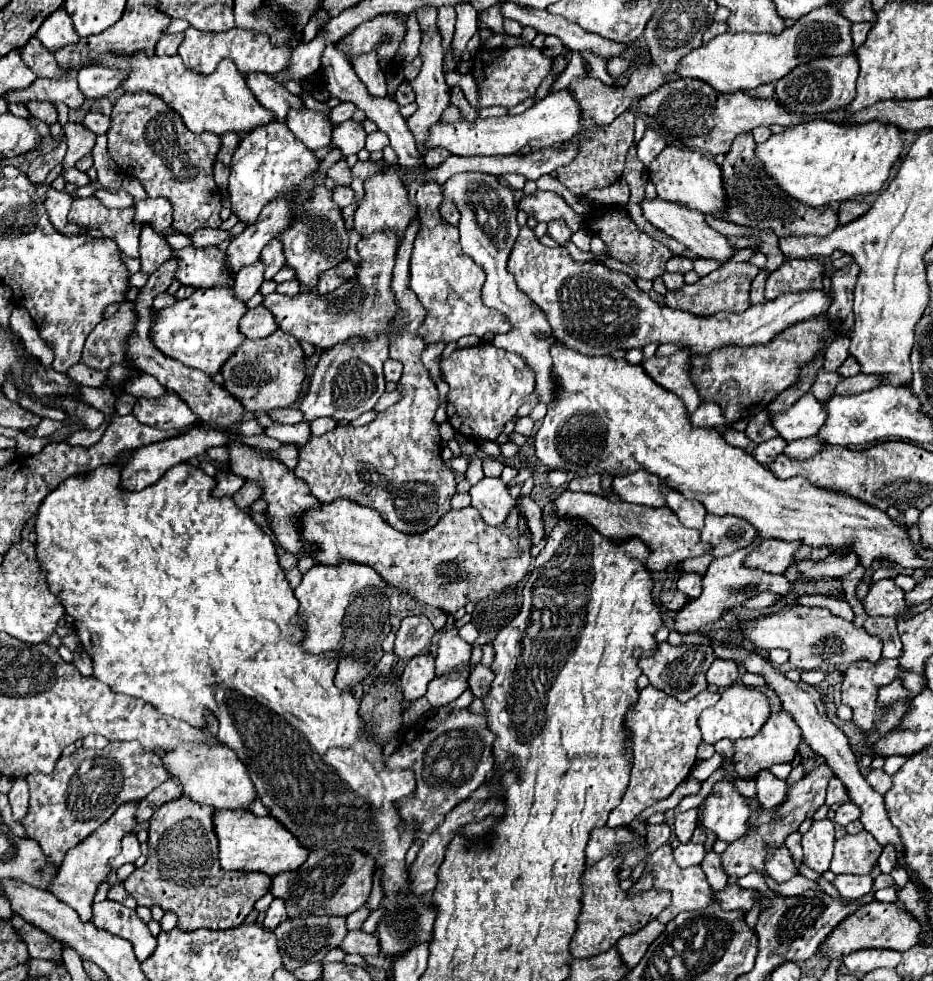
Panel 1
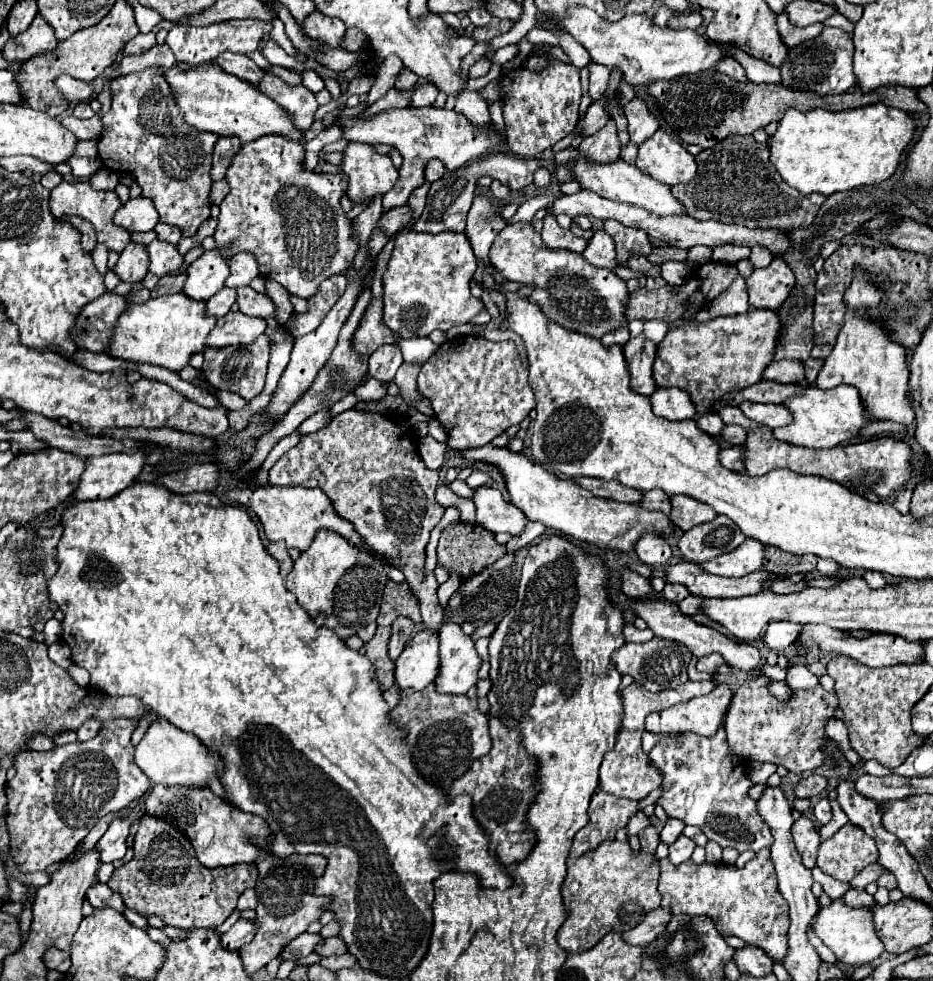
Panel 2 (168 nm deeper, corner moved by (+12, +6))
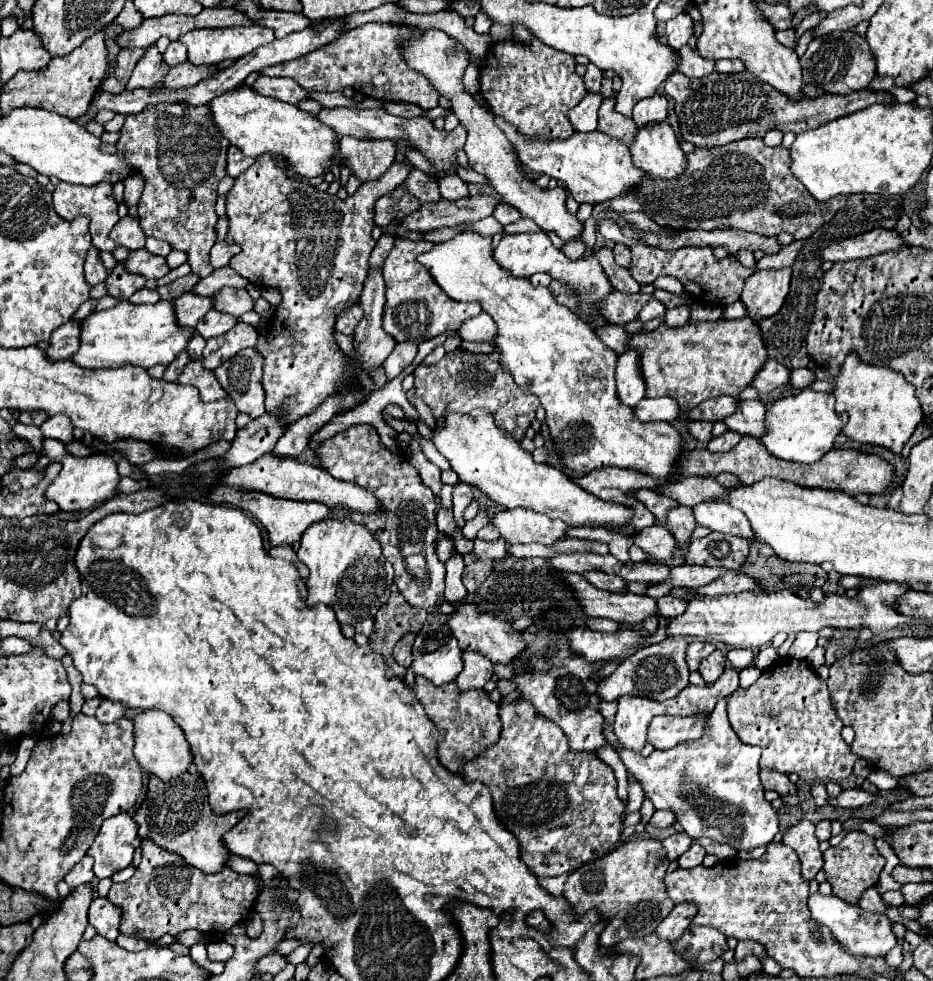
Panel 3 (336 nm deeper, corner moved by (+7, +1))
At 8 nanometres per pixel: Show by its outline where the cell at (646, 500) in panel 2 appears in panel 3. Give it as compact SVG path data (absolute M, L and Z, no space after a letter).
M674 507L672 511L668 511L668 521L666 527L672 531L672 535L676 537L676 549L672 553L672 557L676 559L686 559L688 553L688 545L692 539L692 531L696 527L694 515L690 507Z

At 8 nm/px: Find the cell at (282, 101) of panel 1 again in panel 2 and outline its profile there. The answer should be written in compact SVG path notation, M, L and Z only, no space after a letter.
M233 52L221 54L215 60L215 64L221 66L223 70L227 70L229 74L235 74L237 78L241 78L245 82L251 82L255 86L261 82L261 78L265 74L249 56L243 56L243 54L233 54Z

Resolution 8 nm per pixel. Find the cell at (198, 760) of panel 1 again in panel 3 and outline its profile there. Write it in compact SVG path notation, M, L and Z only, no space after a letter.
M150 709L132 717L134 723L134 757L146 773L154 773L160 779L174 779L176 775L184 773L192 763L188 741L182 729L174 723L170 715L158 709Z

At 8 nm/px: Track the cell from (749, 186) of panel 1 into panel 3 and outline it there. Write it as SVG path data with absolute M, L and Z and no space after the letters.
M748 137L734 143L728 143L724 147L712 147L712 149L700 149L696 147L692 153L686 155L686 171L678 179L654 179L650 175L644 175L640 185L632 187L630 191L618 195L616 199L596 203L594 215L600 215L604 211L640 211L646 213L652 221L656 221L662 227L670 229L740 229L758 233L764 237L778 237L778 233L788 231L796 239L810 237L816 229L820 229L824 223L836 215L836 211L844 209L848 197L834 197L830 201L816 201L812 195L808 195L806 187L794 179L790 173L790 149L786 147L766 147L762 139Z

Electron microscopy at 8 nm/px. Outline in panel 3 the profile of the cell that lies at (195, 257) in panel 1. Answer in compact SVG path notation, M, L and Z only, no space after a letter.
M144 249L130 251L128 259L122 265L124 265L124 269L128 273L144 275L146 279L160 279L160 277L164 277L170 271L170 267L166 265L166 259L164 257L148 255Z

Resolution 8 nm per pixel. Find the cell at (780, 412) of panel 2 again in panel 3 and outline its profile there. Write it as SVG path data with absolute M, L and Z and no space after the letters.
M740 401L738 409L732 415L728 415L722 423L728 431L748 437L760 437L764 433L764 415L766 407L760 401Z

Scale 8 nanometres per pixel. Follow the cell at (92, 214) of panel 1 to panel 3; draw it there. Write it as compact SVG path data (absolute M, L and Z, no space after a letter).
M58 183L54 193L52 193L52 201L54 201L54 209L62 215L62 219L76 219L80 215L90 217L90 235L92 235L92 243L96 249L100 251L112 251L116 247L116 243L108 237L110 229L116 225L118 217L118 205L112 197L112 185L110 183L98 183L96 187L72 187L70 183Z

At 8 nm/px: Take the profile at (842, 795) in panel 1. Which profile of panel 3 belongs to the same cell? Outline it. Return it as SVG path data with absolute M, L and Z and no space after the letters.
M762 769L760 771L760 783L764 789L776 791L778 795L796 795L796 785L790 783L788 775L780 773L780 771L772 771L772 769Z

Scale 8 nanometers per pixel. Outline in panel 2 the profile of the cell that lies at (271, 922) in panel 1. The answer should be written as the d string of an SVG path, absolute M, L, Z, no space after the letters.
M239 918L229 932L223 934L223 946L227 946L229 950L239 950L241 946L249 944L253 940L257 932L257 922L255 920L245 920Z

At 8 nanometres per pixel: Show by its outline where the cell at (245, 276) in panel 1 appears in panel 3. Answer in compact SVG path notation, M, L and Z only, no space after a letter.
M210 309L208 315L204 315L204 319L196 325L196 331L204 339L210 339L210 337L218 337L218 335L230 331L232 325L236 325L236 317L230 317L230 315L224 315L224 313Z

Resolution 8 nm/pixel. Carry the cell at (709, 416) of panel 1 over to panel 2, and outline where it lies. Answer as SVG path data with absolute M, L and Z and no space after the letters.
M659 388L651 396L655 416L663 416L667 420L689 420L695 418L697 410L691 400L691 394L679 388Z

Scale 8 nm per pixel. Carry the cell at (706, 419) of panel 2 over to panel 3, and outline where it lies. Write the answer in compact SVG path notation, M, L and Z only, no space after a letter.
M694 421L688 425L688 433L696 439L696 441L704 441L708 443L712 439L712 423L710 421Z

